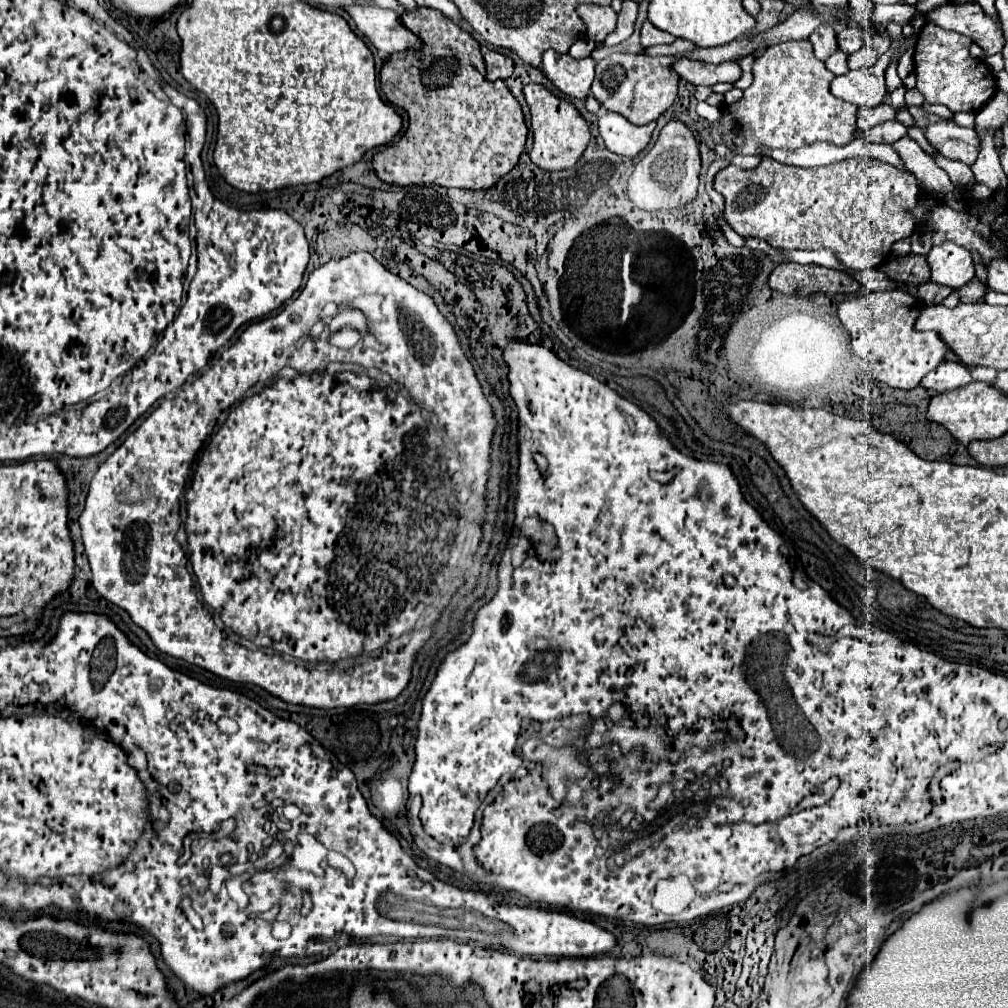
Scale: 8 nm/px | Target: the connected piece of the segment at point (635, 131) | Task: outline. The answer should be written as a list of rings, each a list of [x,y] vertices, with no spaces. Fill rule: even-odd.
[[[603,113],[597,123],[599,135],[603,137],[607,149],[623,157],[637,157],[649,145],[651,133],[655,129],[655,123],[639,127],[613,113]]]

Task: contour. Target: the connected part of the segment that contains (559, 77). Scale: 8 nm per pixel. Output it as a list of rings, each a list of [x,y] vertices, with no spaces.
[[[545,51],[541,69],[545,77],[567,97],[581,101],[589,97],[589,87],[595,77],[595,61],[591,57],[573,59],[571,55]]]

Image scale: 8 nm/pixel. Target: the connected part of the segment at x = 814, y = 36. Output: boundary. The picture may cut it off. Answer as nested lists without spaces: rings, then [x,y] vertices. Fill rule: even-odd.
[[[821,23],[821,27],[817,27],[811,35],[809,35],[809,41],[815,49],[815,57],[825,61],[829,55],[833,55],[833,51],[837,51],[837,37],[835,37],[835,31],[831,25],[827,23]]]

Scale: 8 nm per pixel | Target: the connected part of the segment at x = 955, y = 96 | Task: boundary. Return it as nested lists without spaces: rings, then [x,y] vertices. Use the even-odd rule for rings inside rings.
[[[925,23],[925,27],[919,31],[915,45],[915,77],[917,89],[925,95],[927,103],[945,105],[953,113],[977,113],[981,105],[987,103],[989,97],[993,97],[993,93],[997,91],[993,71],[985,61],[971,57],[971,43],[973,41],[969,37],[945,31],[935,23]]]

